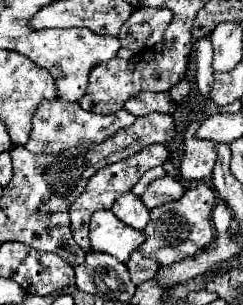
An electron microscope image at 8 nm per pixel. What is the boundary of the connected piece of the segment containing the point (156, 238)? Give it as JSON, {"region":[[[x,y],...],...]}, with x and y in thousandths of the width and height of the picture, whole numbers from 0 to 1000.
{"region":[[[819,603],[802,616],[770,616],[737,656],[630,682],[621,721],[588,754],[605,780],[572,807],[580,833],[646,852],[663,872],[695,872],[712,859],[753,852],[761,839],[794,839],[794,833],[860,813],[860,800],[885,793],[885,748],[868,734],[868,695],[877,695],[885,662],[893,662],[893,643],[885,643],[877,616]]]}

